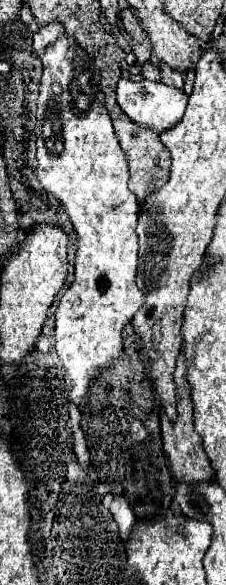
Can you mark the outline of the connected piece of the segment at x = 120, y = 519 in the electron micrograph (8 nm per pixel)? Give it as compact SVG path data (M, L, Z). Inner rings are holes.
M115 495L113 497L113 503L111 503L111 515L119 527L119 535L123 539L129 539L131 535L131 529L135 525L135 515L133 515L133 509L129 507L127 499L121 497L121 495Z

